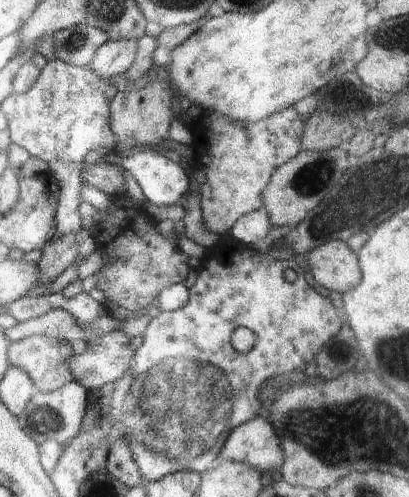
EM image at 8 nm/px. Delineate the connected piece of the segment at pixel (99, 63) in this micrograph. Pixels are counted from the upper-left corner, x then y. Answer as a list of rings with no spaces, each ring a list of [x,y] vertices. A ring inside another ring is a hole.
[[[107,41],[98,48],[88,68],[102,79],[122,76],[133,62],[135,41]]]

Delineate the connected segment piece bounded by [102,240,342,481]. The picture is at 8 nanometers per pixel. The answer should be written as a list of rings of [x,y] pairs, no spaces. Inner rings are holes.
[[[231,240],[231,242],[228,244],[220,243],[220,246],[208,252],[208,256],[204,258],[201,266],[198,268],[199,278],[196,280],[196,284],[189,289],[189,302],[182,309],[176,311],[160,310],[160,314],[156,318],[151,318],[142,336],[144,340],[142,340],[138,350],[135,351],[132,365],[120,378],[113,381],[114,388],[110,388],[110,396],[108,396],[110,400],[106,400],[106,406],[102,408],[102,412],[106,414],[110,424],[114,424],[114,432],[118,432],[118,436],[122,436],[122,440],[126,440],[126,444],[130,444],[130,454],[134,456],[134,462],[136,462],[138,470],[142,472],[144,481],[158,481],[176,472],[196,472],[202,474],[214,466],[228,436],[243,423],[248,423],[251,419],[259,416],[262,404],[258,400],[258,392],[260,392],[262,384],[266,380],[278,376],[278,374],[286,374],[286,372],[292,372],[292,370],[304,370],[312,362],[312,350],[314,350],[314,356],[316,356],[320,352],[320,348],[330,338],[334,338],[340,332],[342,320],[336,314],[336,308],[332,306],[332,302],[328,298],[324,298],[322,294],[318,294],[314,288],[308,286],[308,282],[304,280],[302,268],[296,264],[293,258],[282,261],[270,260],[270,264],[266,264],[266,262],[262,262],[264,257],[260,256],[260,262],[258,262],[258,260],[254,260],[256,256],[259,256],[258,253],[250,252],[247,246],[236,244],[234,240]],[[286,268],[292,268],[298,274],[292,284],[284,280],[284,270]],[[236,328],[248,328],[254,334],[254,338],[256,338],[252,350],[246,352],[246,354],[238,352],[232,346],[232,342],[230,342],[232,332]]]

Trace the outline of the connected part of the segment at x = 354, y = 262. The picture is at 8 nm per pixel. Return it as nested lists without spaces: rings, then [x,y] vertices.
[[[345,240],[329,241],[305,255],[316,282],[328,290],[342,292],[360,282],[357,254]]]

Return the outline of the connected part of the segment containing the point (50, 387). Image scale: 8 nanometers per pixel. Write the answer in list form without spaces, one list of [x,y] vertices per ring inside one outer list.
[[[31,335],[9,344],[7,360],[9,367],[24,370],[32,380],[34,388],[41,392],[56,391],[64,383],[73,380],[68,360],[74,356],[71,344],[45,335]]]

